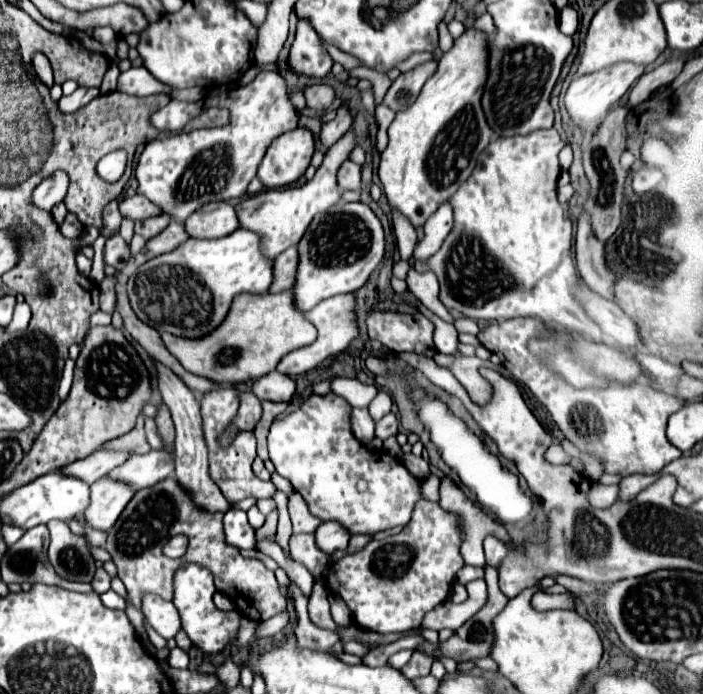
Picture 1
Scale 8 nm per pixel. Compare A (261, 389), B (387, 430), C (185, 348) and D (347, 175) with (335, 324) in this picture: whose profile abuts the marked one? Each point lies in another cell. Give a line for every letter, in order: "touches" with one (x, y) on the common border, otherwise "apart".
A: touches (284, 373)
B: apart
C: touches (305, 345)
D: apart

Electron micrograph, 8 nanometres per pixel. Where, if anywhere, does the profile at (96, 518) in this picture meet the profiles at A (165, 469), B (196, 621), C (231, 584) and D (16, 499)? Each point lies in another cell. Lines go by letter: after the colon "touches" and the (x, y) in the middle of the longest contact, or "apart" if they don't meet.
A: touches (124, 481)
B: apart
C: touches (122, 510)
D: touches (90, 501)

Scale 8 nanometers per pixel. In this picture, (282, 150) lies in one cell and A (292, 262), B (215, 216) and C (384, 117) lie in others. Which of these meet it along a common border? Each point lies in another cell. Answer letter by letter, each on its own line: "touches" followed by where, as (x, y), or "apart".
A: apart
B: apart
C: apart

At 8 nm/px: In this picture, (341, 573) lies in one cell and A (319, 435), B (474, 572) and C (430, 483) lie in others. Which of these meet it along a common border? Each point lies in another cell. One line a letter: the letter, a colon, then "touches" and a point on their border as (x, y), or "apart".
A: touches (413, 511)
B: touches (458, 571)
C: touches (430, 500)

